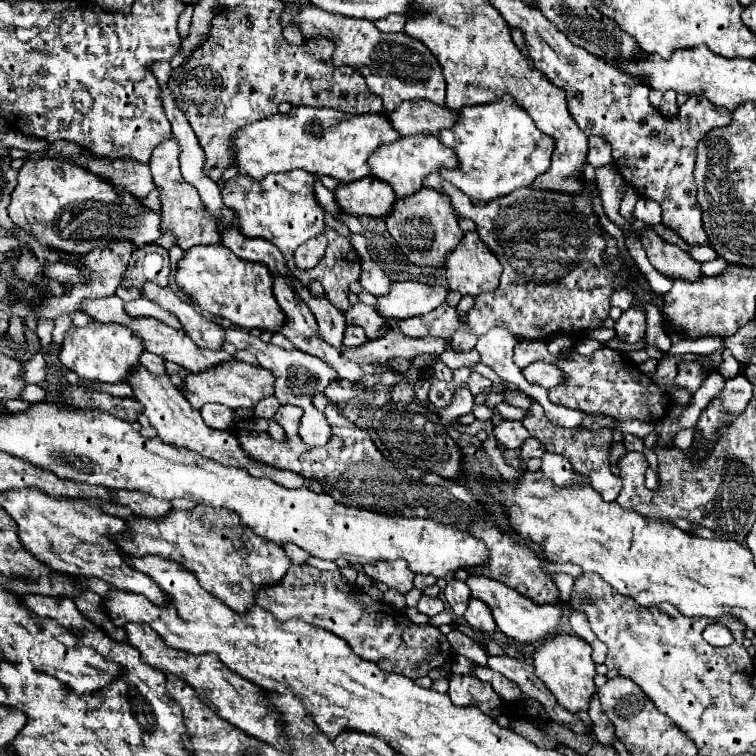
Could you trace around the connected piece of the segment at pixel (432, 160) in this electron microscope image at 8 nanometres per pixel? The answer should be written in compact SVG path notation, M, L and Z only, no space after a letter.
M417 135L397 139L397 143L389 143L389 147L379 147L373 153L373 159L369 165L373 167L373 177L383 179L389 183L399 199L405 199L409 195L415 195L423 189L423 179L431 173L439 173L441 169L457 169L457 155L453 149L443 145L439 137L425 135L425 139L417 139Z

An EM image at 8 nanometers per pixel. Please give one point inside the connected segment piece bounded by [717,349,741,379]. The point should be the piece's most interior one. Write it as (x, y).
(728, 368)

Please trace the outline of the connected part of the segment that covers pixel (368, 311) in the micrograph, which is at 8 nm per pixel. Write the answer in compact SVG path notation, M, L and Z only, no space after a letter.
M365 303L353 305L351 311L345 313L345 319L347 319L347 323L351 323L351 325L363 327L367 339L371 339L371 341L379 339L379 331L383 329L383 323L385 323L385 319L375 311L375 307L369 307L369 305L365 305Z

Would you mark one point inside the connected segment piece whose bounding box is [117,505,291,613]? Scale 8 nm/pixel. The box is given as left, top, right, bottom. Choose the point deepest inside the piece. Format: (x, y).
(227, 559)

